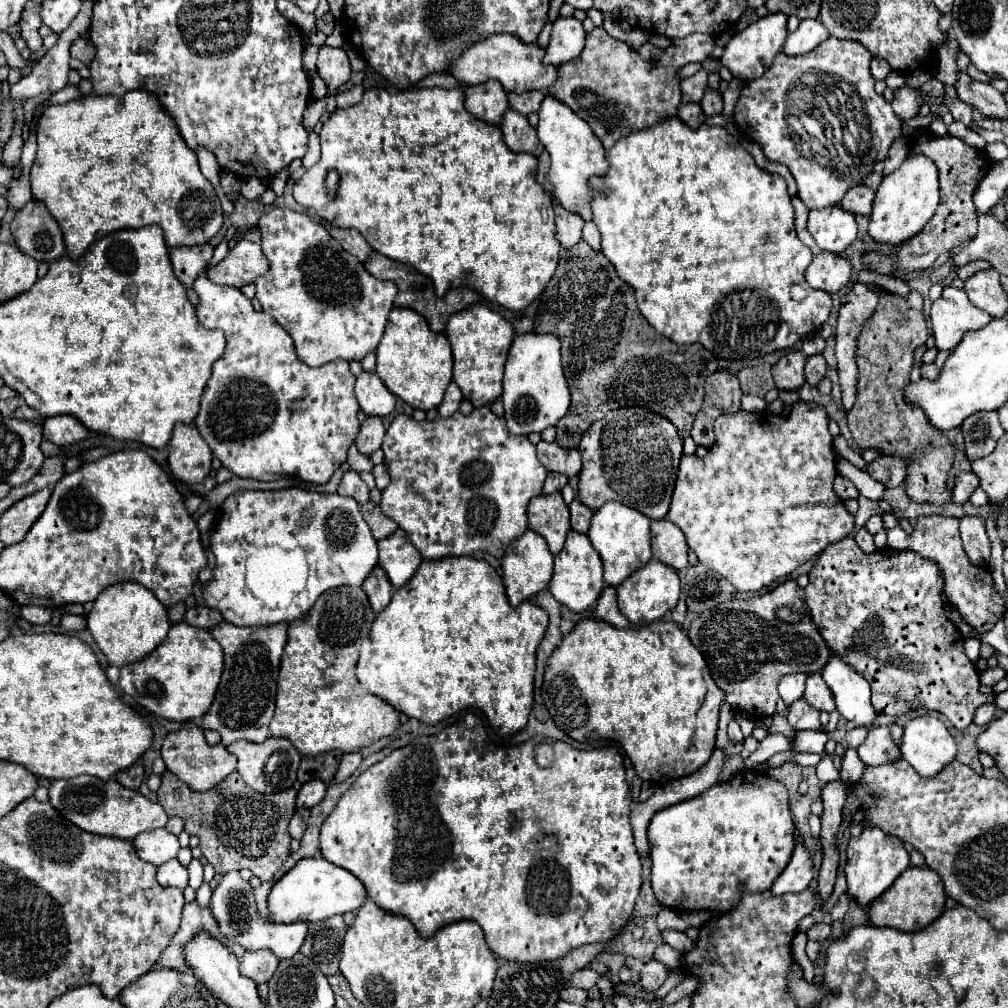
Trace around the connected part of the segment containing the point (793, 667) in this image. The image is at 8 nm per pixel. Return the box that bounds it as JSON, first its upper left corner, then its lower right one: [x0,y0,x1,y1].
[689,580,831,718]

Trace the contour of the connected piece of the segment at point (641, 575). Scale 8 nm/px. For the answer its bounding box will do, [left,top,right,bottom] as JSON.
[617,560,679,624]

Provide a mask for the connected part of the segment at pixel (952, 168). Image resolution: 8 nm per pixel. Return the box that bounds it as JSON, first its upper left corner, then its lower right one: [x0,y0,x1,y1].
[861,132,991,278]

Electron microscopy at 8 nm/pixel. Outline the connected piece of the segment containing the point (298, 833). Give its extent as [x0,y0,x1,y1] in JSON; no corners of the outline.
[289,808,309,840]

